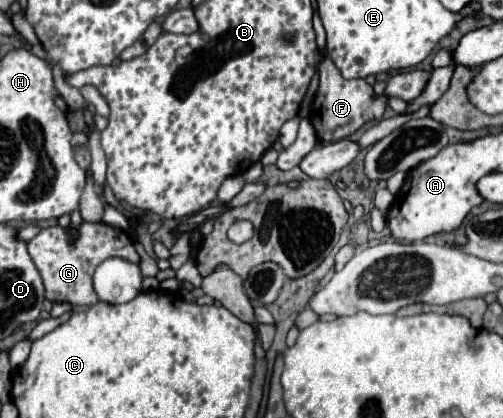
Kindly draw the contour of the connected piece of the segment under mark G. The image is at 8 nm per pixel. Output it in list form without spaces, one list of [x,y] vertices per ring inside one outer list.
[[[83,223],[79,239],[71,245],[69,235],[63,227],[53,225],[47,229],[41,229],[29,243],[27,251],[41,273],[45,297],[53,303],[67,301],[71,305],[95,305],[97,293],[93,289],[93,273],[99,263],[103,263],[109,257],[121,257],[131,263],[139,261],[139,255],[133,247],[133,241],[129,235],[117,227],[111,227],[107,223]]]

